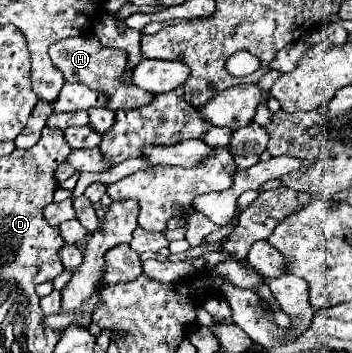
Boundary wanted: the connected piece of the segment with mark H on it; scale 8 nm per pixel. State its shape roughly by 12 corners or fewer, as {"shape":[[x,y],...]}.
{"shape":[[97,35],[49,47],[69,83],[107,95],[107,107],[135,109],[153,95],[123,83],[129,53]]}

